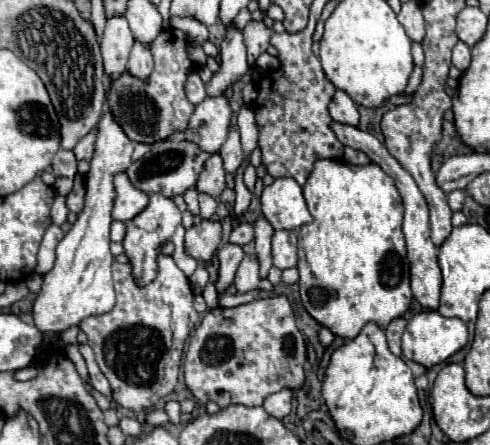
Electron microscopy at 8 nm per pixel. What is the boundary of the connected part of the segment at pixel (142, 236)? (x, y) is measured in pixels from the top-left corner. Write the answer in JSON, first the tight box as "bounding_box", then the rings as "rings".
{"bounding_box":[122,193,182,285],"rings":[[[154,193],[154,195],[150,195],[148,207],[126,223],[126,237],[124,237],[122,245],[124,245],[124,255],[128,257],[128,261],[132,265],[132,277],[136,281],[136,285],[148,285],[154,281],[156,257],[160,253],[160,247],[170,241],[176,227],[180,225],[180,219],[182,219],[182,215],[180,215],[178,207],[174,205],[174,201]]]}

